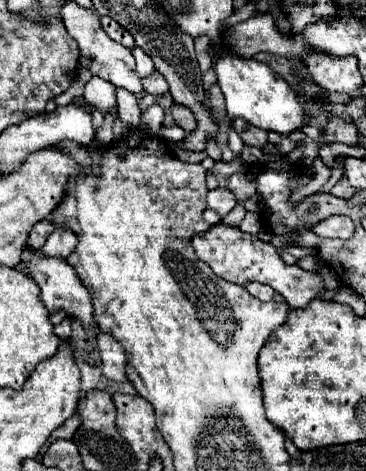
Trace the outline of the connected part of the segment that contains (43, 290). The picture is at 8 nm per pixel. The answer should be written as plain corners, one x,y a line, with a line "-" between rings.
24,246
20,264
24,266
22,270
38,284
42,302
46,304
46,308
48,308
50,312
66,310
70,316
82,320
82,324
84,324
86,328
90,328
90,330
96,328
96,322
94,322
94,316
92,316
90,294
88,294
88,290
82,286
80,278
78,278
76,272
74,272
74,268
72,268
66,260
56,260
56,258
50,258
50,256
40,256
40,250
34,250
34,248
30,248
30,246

